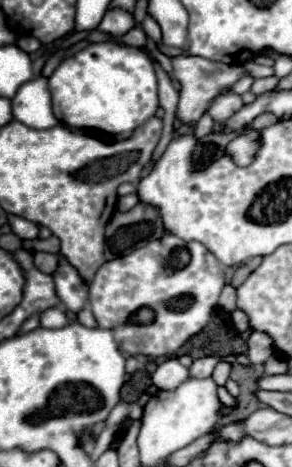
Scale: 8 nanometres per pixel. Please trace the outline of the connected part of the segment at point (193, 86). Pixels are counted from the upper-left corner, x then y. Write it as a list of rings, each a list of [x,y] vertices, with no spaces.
[[[179,54],[179,56],[173,56],[171,62],[173,62],[173,78],[181,84],[181,92],[179,92],[181,98],[179,98],[179,106],[177,106],[177,116],[181,118],[183,126],[175,132],[175,136],[181,134],[181,132],[185,132],[185,124],[197,122],[197,120],[205,114],[209,102],[211,102],[215,96],[219,96],[219,92],[221,92],[223,88],[235,84],[239,78],[245,76],[243,66],[219,64],[219,62],[211,62],[211,60],[207,60],[207,58],[199,58],[199,56]]]

